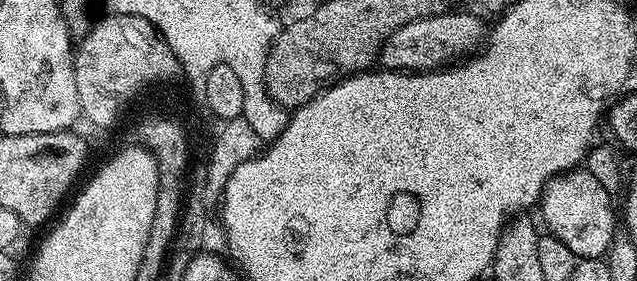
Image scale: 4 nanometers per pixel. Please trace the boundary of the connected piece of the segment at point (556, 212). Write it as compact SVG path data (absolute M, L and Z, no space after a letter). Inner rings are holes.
M585 168L555 175L543 187L541 199L546 233L566 244L576 259L603 258L611 249L617 233L617 206L611 203L611 198L612 191L601 188L601 183Z

